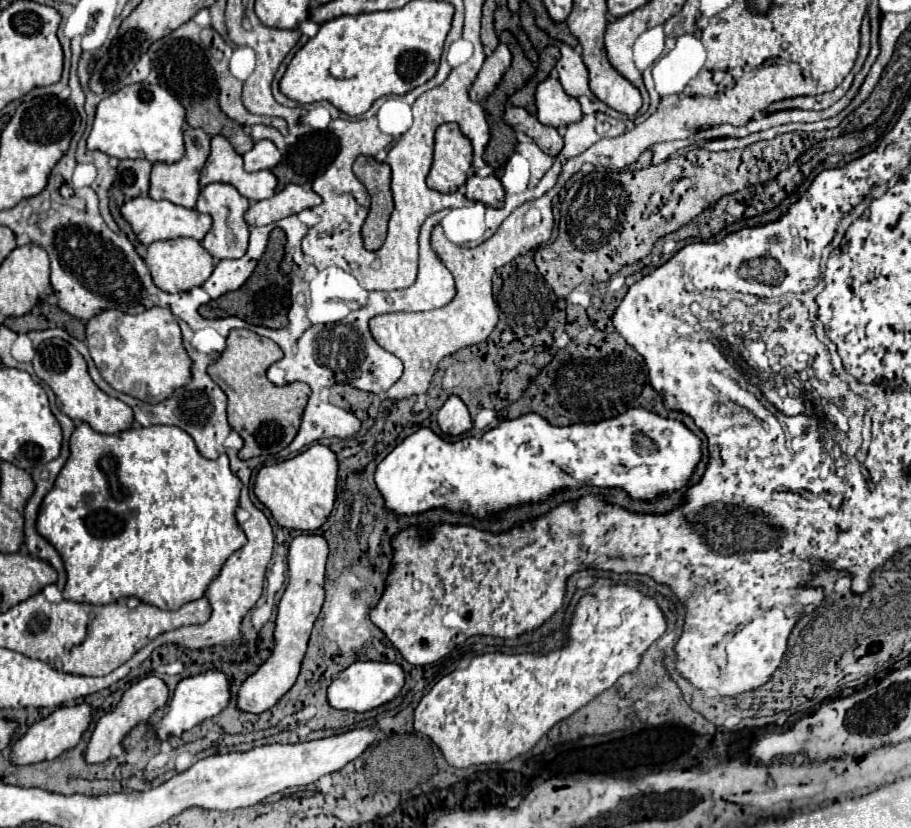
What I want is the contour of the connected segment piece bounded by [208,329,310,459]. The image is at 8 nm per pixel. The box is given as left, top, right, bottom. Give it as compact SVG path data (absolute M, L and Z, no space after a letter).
M232 329L226 339L226 349L208 367L208 375L228 397L228 423L244 439L244 447L238 453L240 459L274 455L288 447L298 431L310 387L306 383L290 383L290 387L276 387L270 383L266 379L266 369L278 359L282 359L282 351L272 339L260 337L250 329Z

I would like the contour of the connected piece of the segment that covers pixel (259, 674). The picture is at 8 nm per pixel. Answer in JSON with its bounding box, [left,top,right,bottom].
[238,535,328,713]

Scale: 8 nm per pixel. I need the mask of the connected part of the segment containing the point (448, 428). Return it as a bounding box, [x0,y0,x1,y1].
[438,395,472,435]

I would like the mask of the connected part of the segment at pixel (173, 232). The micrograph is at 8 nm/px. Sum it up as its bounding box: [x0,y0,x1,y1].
[120,197,212,245]

